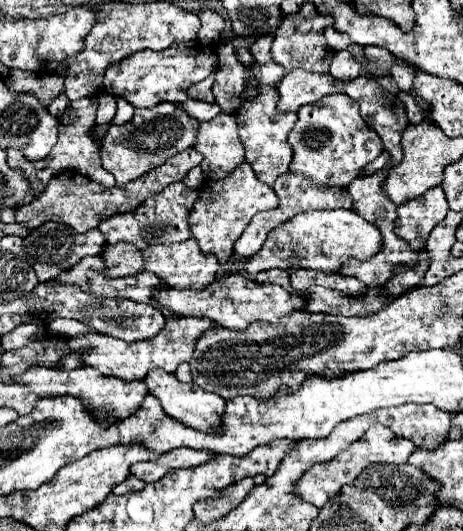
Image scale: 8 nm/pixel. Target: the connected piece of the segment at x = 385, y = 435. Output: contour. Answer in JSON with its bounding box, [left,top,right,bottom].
[297,424,415,508]

